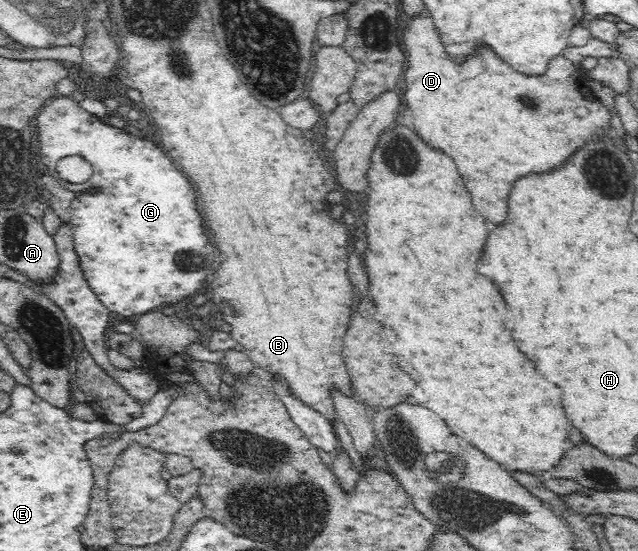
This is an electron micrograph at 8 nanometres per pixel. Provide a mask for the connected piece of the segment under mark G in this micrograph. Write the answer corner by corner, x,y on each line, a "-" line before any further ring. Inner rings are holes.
54,97
49,102
46,103
46,107
40,109
42,113
38,113
36,117
36,125
38,125
38,139
40,139
40,151
42,151
41,161
44,161
44,165
50,170
52,177
60,180
62,187
66,188
68,191
74,194
74,199
69,202
67,220
70,230
72,230
73,242
75,245
75,252
78,254
82,271
84,272
87,283
90,285
92,292
94,292
98,299
114,313
120,313
124,316
140,315
143,313
152,312
155,307
160,307
160,305
165,305
167,303
176,303
196,293
199,289
205,286
207,280
206,273
204,271
186,271
186,269
180,269
176,265
176,253
180,251
186,251
186,249
200,249
202,243
206,241
206,235
204,235
204,227
202,227
202,217
198,215
198,209
196,209
196,197
194,197
194,189
190,187
188,179
174,167
174,163
150,141
146,139
140,139
140,137
133,137
131,134
126,132
122,126
110,126
104,125
100,122
99,118
93,113
90,113
84,108
76,104
75,98
68,97
-
68,155
79,155
92,167
96,167
94,175
90,175
90,179
86,183
70,183
69,181
64,181
58,177
57,173
54,171
56,169
56,161
60,157
66,157

